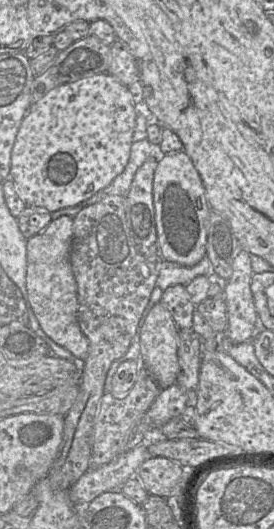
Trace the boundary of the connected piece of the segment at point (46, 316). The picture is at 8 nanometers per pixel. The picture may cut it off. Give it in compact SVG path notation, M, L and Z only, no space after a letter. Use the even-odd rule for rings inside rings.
M62 215L27 240L26 288L29 303L44 333L78 360L85 360L89 341L78 323L77 283L70 263L73 217Z

